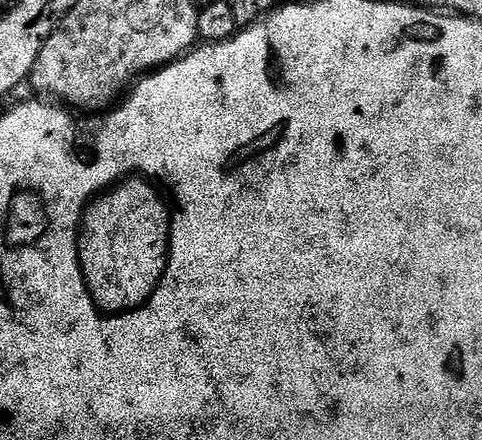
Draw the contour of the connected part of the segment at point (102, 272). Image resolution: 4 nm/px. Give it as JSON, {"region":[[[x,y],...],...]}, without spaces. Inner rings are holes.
{"region":[[[126,178],[92,201],[81,217],[77,238],[81,272],[93,305],[102,313],[133,312],[161,285],[169,261],[171,208],[160,195],[144,178]]]}

